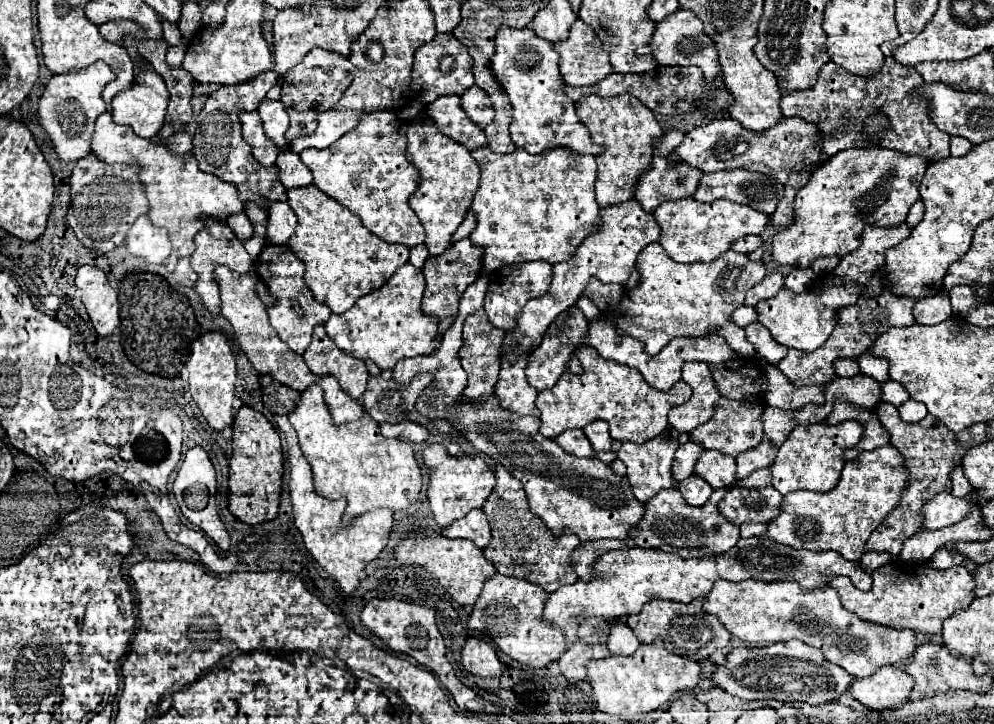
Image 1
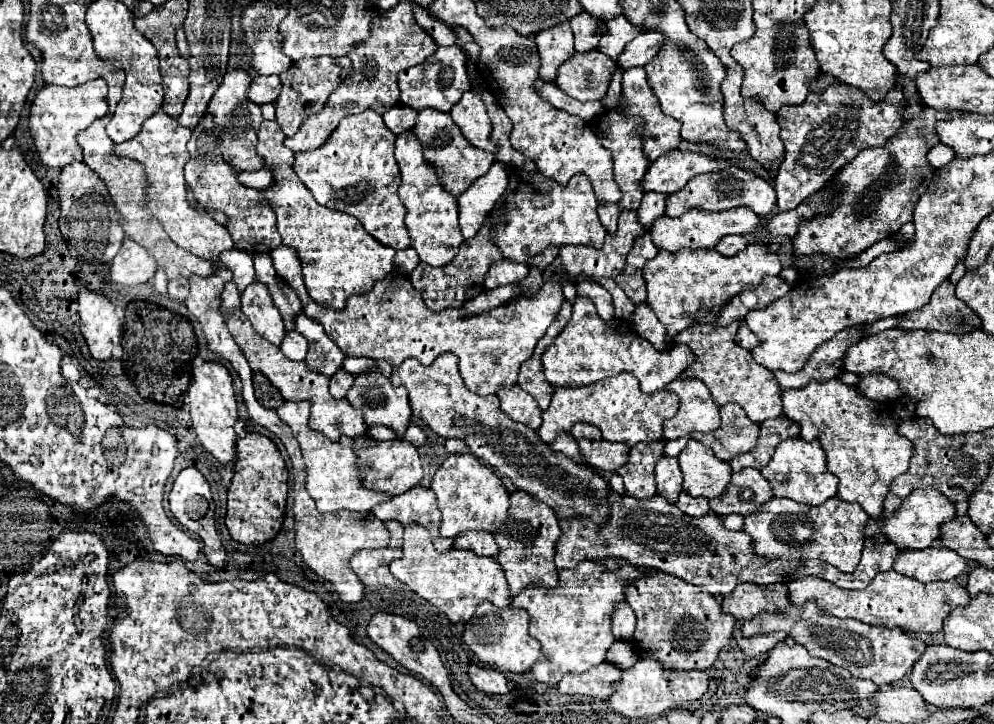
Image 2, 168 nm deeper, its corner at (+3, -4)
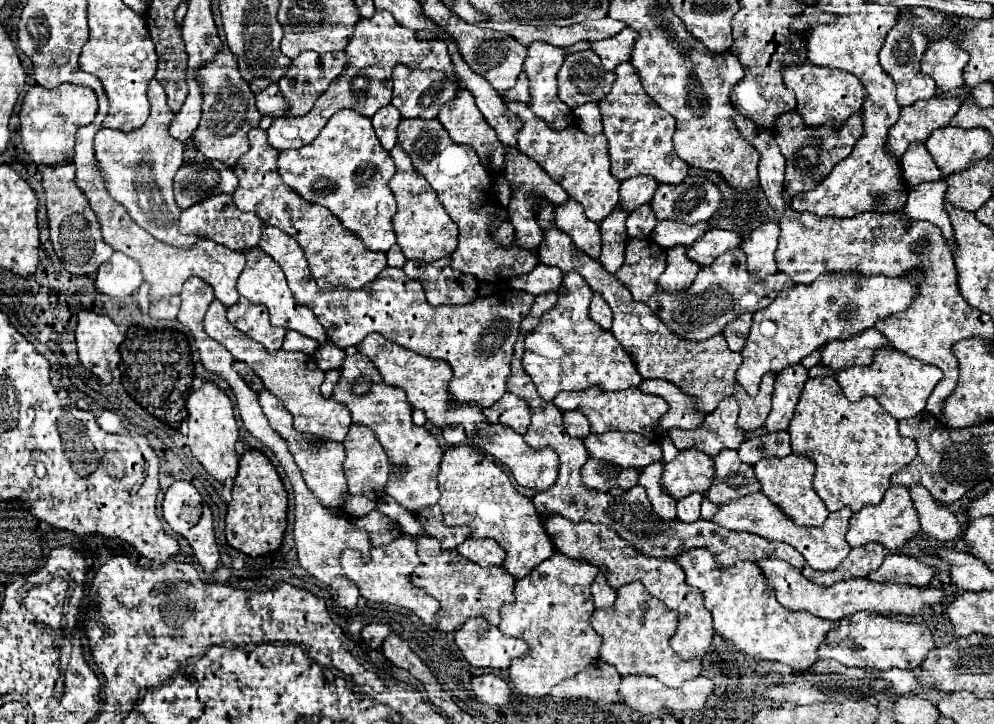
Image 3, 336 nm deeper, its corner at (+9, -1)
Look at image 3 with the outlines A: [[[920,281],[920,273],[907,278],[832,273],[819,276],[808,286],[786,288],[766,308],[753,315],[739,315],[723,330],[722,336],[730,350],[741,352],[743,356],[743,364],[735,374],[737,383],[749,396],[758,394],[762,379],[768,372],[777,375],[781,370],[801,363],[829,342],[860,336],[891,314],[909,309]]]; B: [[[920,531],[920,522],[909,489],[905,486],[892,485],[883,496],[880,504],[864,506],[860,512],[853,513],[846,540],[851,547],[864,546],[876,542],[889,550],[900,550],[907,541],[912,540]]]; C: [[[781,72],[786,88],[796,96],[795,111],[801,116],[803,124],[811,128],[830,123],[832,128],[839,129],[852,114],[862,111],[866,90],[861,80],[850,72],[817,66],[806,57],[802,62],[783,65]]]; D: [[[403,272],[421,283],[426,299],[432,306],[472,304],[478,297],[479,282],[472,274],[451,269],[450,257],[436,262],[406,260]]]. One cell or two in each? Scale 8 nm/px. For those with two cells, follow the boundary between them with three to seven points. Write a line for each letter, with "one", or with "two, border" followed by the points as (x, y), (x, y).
A: two, border (753, 315), (748, 335), (741, 351)
B: one
C: one
D: one

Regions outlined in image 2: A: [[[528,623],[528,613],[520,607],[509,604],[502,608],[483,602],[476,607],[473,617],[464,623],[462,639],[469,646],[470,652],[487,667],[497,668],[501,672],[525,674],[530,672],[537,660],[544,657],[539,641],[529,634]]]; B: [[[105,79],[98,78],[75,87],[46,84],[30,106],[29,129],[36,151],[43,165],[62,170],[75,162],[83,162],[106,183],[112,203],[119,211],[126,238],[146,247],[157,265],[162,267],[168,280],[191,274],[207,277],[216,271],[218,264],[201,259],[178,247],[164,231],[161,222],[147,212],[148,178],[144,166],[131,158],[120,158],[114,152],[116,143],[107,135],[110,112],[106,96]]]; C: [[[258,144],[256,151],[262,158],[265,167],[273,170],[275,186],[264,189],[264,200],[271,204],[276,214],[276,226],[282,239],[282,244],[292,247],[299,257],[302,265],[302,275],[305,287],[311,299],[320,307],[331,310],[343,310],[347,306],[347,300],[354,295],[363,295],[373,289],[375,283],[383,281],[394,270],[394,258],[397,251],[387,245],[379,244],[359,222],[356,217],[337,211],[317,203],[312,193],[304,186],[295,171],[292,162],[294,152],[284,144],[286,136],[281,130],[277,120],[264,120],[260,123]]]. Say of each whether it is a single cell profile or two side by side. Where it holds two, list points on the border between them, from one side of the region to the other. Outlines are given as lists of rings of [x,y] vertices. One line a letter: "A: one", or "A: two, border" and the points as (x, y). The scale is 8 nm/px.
A: one
B: two, border (109, 113), (96, 118), (76, 136), (76, 141), (82, 151), (82, 161)
C: one

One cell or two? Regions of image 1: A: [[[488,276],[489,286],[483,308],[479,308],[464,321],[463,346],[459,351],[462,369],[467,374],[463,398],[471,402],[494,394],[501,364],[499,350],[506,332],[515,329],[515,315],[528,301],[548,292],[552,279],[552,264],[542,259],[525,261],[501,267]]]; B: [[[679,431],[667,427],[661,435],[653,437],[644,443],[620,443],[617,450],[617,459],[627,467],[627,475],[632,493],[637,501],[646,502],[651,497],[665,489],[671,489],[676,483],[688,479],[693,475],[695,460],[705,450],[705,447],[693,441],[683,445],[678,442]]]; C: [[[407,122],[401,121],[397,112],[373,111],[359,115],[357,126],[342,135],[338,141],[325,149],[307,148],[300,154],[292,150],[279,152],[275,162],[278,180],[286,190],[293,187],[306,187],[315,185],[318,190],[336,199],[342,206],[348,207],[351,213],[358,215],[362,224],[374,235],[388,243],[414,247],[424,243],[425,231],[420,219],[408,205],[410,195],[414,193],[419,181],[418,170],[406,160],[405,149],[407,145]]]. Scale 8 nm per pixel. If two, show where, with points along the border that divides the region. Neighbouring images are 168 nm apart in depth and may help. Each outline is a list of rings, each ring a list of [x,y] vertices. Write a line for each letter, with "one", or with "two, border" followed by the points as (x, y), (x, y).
A: two, border (483, 307), (487, 318), (497, 328), (505, 332)
B: two, border (681, 444), (674, 452), (670, 467), (670, 474), (676, 482)
C: two, border (300, 154), (300, 160), (309, 170), (313, 183)

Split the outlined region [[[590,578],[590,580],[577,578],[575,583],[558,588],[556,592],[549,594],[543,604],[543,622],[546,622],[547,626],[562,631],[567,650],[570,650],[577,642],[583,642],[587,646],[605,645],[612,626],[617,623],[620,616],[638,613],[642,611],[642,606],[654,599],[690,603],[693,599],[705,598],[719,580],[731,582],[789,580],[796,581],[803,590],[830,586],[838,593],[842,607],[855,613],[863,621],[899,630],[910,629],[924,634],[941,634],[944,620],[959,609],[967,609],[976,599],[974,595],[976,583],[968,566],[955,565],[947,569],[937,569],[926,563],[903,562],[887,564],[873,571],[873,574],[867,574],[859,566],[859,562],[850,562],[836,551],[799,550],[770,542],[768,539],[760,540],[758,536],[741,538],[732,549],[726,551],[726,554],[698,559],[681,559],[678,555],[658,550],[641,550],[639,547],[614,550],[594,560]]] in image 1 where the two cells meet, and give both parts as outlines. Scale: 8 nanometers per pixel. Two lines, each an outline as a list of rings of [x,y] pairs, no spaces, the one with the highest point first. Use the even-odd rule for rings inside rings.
[[[757,537],[741,538],[726,554],[698,559],[681,559],[678,555],[658,550],[614,550],[594,560],[590,580],[577,578],[575,583],[565,585],[549,594],[543,604],[543,622],[563,633],[566,648],[570,650],[577,642],[587,646],[605,645],[612,626],[620,616],[642,611],[642,606],[654,599],[690,603],[705,598],[719,580],[739,582],[755,580],[796,581],[803,590],[827,587],[831,576],[846,576],[860,591],[870,591],[871,574],[850,562],[836,551],[807,551],[782,546],[780,543],[760,540]]]
[[[894,563],[873,571],[870,591],[860,591],[846,576],[831,576],[827,586],[838,593],[842,607],[855,613],[863,621],[894,629],[941,634],[943,622],[959,609],[967,609],[976,599],[976,583],[968,566],[955,565],[937,569],[925,564]]]

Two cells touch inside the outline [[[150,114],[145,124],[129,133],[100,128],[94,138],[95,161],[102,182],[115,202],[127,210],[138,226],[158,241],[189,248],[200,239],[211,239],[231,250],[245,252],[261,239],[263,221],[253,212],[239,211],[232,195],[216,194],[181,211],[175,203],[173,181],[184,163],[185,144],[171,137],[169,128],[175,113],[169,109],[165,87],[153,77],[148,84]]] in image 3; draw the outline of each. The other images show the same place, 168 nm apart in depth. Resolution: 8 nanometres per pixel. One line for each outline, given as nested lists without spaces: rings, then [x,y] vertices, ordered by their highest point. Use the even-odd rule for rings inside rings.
[[[154,77],[148,84],[147,97],[150,102],[150,114],[145,124],[142,124],[140,128],[136,128],[136,131],[125,133],[113,131],[111,128],[102,127],[99,129],[93,144],[95,161],[107,191],[115,202],[118,202],[127,210],[129,216],[138,226],[144,228],[146,232],[149,232],[151,236],[164,244],[179,248],[189,248],[190,245],[195,244],[202,237],[196,234],[183,235],[180,233],[178,221],[182,211],[175,203],[173,189],[174,177],[184,163],[183,154],[186,145],[171,137],[169,128],[174,120],[175,113],[169,109],[165,87]]]
[[[225,193],[210,196],[199,204],[186,208],[181,212],[178,221],[178,229],[183,235],[196,234],[202,239],[211,239],[216,244],[243,253],[258,245],[263,226],[263,221],[255,213],[239,211],[232,200],[232,195]]]

